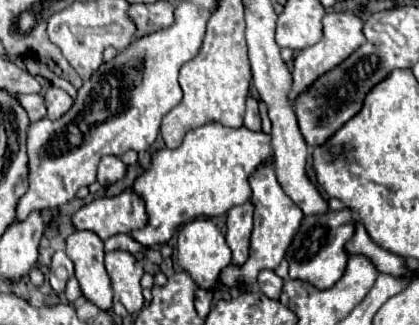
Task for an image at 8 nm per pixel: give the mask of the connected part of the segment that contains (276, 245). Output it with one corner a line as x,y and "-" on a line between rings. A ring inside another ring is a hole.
261,165
249,179
251,183
251,201
255,203
255,223
253,223
253,235
251,235
251,249
249,249
249,259
243,265
227,265
221,275
219,275
219,287
223,289
239,289
241,285
255,285
257,283
257,273
263,269
275,269
293,235
297,233
301,219
303,219
303,211
287,197
287,193
283,191
283,187
279,185
277,177
275,177
275,169
271,165

